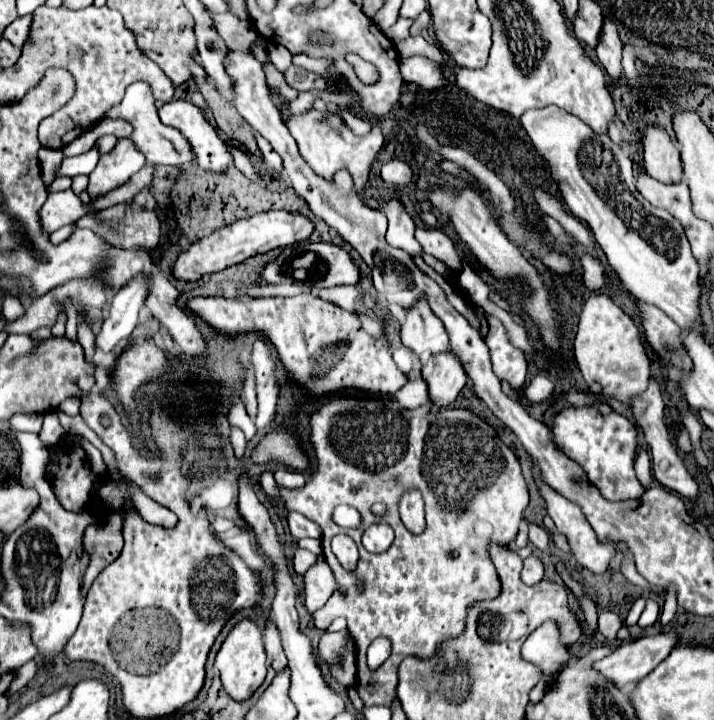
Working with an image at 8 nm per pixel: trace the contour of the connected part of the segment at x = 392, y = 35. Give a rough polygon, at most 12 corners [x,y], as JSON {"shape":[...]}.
{"shape":[[399,17],[391,29],[385,31],[387,39],[399,43],[409,37],[411,19]]}

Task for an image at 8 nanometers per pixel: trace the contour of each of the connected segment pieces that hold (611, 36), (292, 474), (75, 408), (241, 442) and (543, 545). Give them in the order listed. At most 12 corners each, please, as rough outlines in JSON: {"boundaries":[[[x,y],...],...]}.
{"boundaries":[[[605,21],[597,57],[605,73],[621,77],[621,49],[617,27]],[[277,469],[275,481],[285,489],[307,483],[301,471]],[[68,398],[57,409],[67,415],[79,414],[81,399]],[[233,427],[229,439],[235,457],[243,459],[245,443],[243,431]],[[529,523],[529,541],[547,551],[549,537],[539,525]]]}

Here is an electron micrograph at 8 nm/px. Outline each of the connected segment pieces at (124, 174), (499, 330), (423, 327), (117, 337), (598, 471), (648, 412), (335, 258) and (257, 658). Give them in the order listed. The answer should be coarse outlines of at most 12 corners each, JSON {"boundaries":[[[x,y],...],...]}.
{"boundaries":[[[121,137],[89,175],[91,200],[119,187],[146,163]],[[477,307],[479,333],[493,373],[519,393],[527,383],[525,353],[507,337],[501,319]],[[425,301],[407,313],[401,341],[421,359],[449,351]],[[137,275],[109,305],[95,349],[109,353],[129,339],[147,297]],[[561,409],[551,427],[609,501],[639,497],[637,429],[601,409]],[[661,385],[631,397],[653,453],[653,477],[695,503],[697,483],[671,441]],[[331,243],[287,245],[267,283],[355,285],[359,267]],[[237,623],[215,659],[221,683],[247,701],[267,675],[261,627]]]}

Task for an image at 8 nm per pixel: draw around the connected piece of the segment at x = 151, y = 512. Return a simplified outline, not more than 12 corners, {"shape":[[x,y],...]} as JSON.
{"shape":[[139,487],[131,493],[145,521],[173,527],[171,509],[149,499]]}

